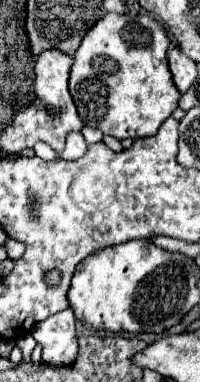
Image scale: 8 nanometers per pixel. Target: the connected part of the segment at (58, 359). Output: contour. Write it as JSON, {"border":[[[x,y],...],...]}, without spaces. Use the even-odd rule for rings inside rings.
{"border":[[[65,308],[31,330],[37,344],[43,346],[43,362],[49,366],[69,366],[77,354],[75,316]]]}

